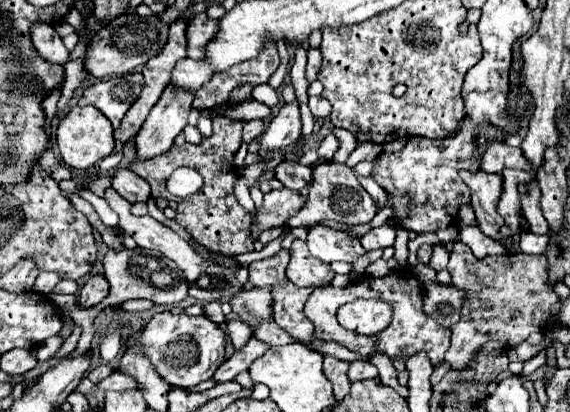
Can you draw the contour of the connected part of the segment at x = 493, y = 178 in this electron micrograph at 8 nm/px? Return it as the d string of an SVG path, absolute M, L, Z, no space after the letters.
M477 171L477 173L459 173L461 179L465 181L465 185L471 189L471 205L475 209L477 215L477 227L499 241L505 241L507 245L511 245L513 241L517 241L515 237L501 237L497 235L499 227L503 225L501 215L497 213L497 201L501 197L501 185L503 185L503 175L501 173L485 173L485 171Z

